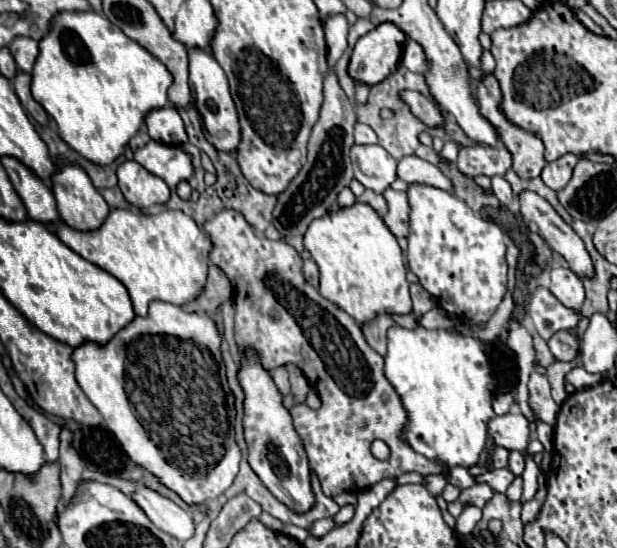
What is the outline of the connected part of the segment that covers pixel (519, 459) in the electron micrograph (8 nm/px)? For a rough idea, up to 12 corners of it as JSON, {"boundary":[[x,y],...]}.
{"boundary":[[521,451],[509,455],[509,469],[521,475],[525,469],[525,455]]}

